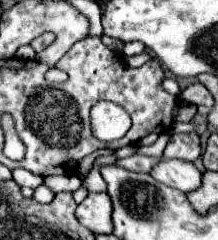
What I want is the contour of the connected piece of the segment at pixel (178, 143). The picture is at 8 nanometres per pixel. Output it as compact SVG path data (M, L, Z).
M196 132L190 134L172 134L170 142L166 144L164 158L180 158L194 162L200 156L200 138Z

